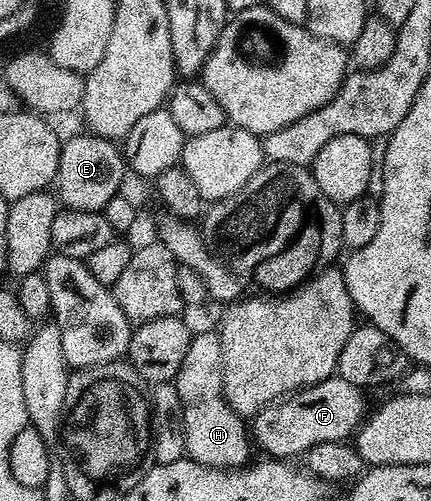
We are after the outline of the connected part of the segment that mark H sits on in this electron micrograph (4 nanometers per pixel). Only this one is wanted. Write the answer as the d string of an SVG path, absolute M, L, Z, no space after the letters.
M196 332L189 343L189 351L185 351L185 359L181 363L181 371L176 375L173 384L177 387L177 395L181 395L181 407L185 415L186 456L192 461L208 465L214 469L238 469L250 462L253 441L244 418L231 410L231 405L223 397L223 360L221 359L221 339L218 332Z

